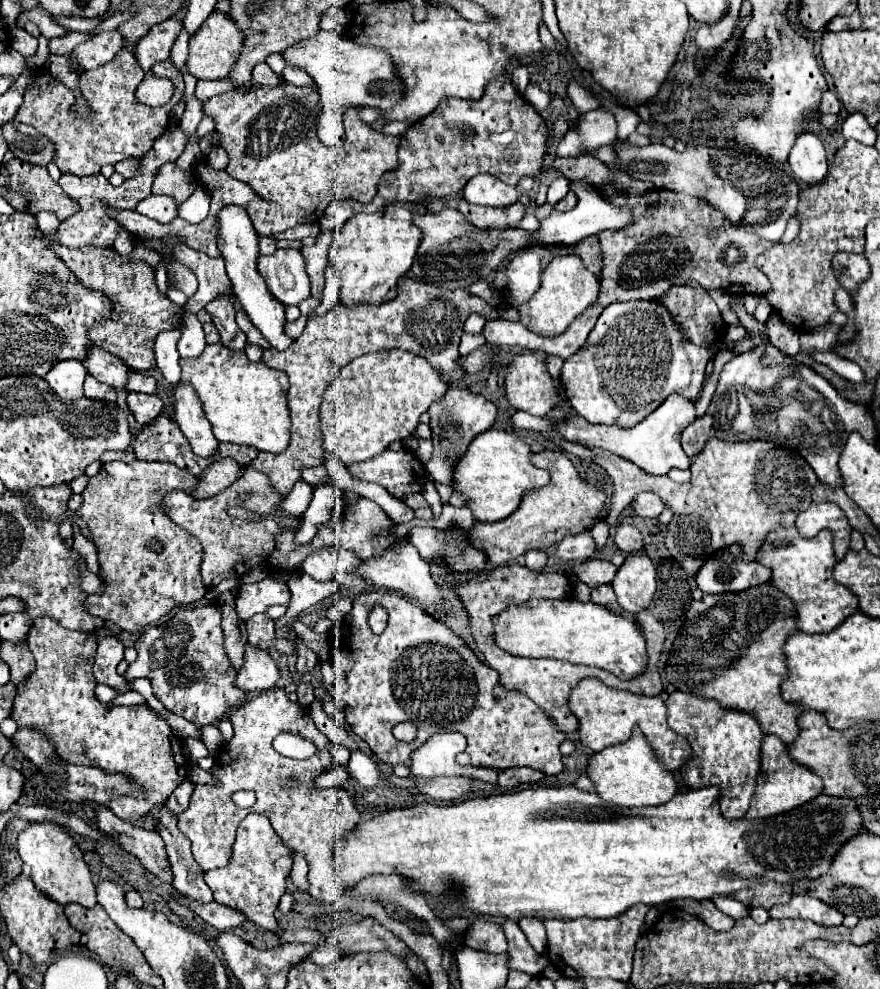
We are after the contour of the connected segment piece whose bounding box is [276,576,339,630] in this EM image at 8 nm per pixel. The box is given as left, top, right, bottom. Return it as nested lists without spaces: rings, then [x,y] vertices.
[[[292,576],[288,580],[288,588],[290,588],[290,604],[288,604],[288,612],[276,622],[276,628],[284,628],[288,624],[288,620],[292,620],[292,616],[298,616],[302,610],[326,600],[328,596],[332,596],[334,592],[334,583],[339,588],[339,584],[332,580],[330,582],[316,582],[310,576]]]

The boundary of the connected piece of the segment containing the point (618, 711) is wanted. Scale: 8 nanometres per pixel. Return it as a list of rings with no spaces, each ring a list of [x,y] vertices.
[[[584,678],[580,680],[568,696],[568,708],[578,718],[578,740],[590,748],[592,752],[600,752],[606,746],[626,742],[638,726],[648,740],[648,744],[654,748],[658,760],[666,766],[666,770],[676,772],[688,758],[690,758],[690,744],[684,736],[678,736],[666,722],[666,706],[664,700],[658,696],[640,696],[624,690],[606,688],[600,680]]]

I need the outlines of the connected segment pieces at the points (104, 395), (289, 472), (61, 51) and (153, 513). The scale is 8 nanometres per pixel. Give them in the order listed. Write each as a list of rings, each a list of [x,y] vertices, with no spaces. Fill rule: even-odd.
[[[86,376],[84,382],[84,396],[92,400],[104,400],[104,402],[116,402],[116,390],[94,380],[92,376]]]
[[[402,278],[398,282],[398,296],[382,306],[358,306],[346,308],[336,306],[328,314],[318,318],[308,318],[308,324],[300,338],[292,342],[292,346],[284,352],[268,348],[262,352],[262,362],[270,368],[286,372],[290,380],[288,388],[288,412],[290,412],[290,444],[280,454],[258,454],[250,468],[264,472],[270,480],[270,486],[286,496],[292,486],[300,480],[300,470],[318,466],[324,458],[322,432],[320,432],[320,404],[322,396],[332,384],[346,364],[354,358],[378,352],[386,348],[402,348],[426,358],[434,368],[440,368],[452,380],[458,382],[464,372],[458,370],[452,354],[458,350],[462,326],[468,314],[478,312],[482,316],[490,316],[490,320],[498,320],[496,308],[486,304],[482,298],[470,294],[468,290],[446,290],[440,286],[432,286],[426,282],[416,282],[410,278]]]
[[[70,32],[65,37],[49,40],[51,54],[70,56],[72,50],[82,42],[90,40],[94,35],[86,32]]]
[[[136,460],[136,462],[102,464],[100,472],[90,478],[86,490],[82,492],[84,502],[80,510],[76,510],[76,516],[82,518],[90,528],[90,532],[82,528],[78,532],[96,546],[98,564],[100,564],[98,576],[106,584],[102,592],[86,596],[84,600],[86,612],[102,620],[110,620],[126,632],[142,632],[146,626],[156,624],[172,608],[194,604],[204,598],[206,586],[200,576],[202,544],[198,544],[198,540],[194,540],[194,536],[190,536],[188,532],[182,532],[182,528],[170,524],[170,520],[166,520],[166,516],[162,516],[162,510],[158,508],[166,492],[170,490],[188,492],[194,486],[196,486],[196,476],[184,474],[172,462],[138,462]]]

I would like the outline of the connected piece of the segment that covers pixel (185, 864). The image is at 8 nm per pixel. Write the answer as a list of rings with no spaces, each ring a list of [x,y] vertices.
[[[166,804],[154,806],[154,810],[156,810],[154,814],[158,814],[158,820],[160,820],[158,832],[166,844],[168,858],[170,858],[172,872],[174,872],[172,886],[192,900],[212,902],[214,898],[210,894],[210,888],[204,882],[204,872],[202,872],[202,868],[198,868],[196,860],[192,858],[190,842],[186,840],[186,836],[182,836],[178,832],[174,816],[170,816],[170,812],[166,812]]]

